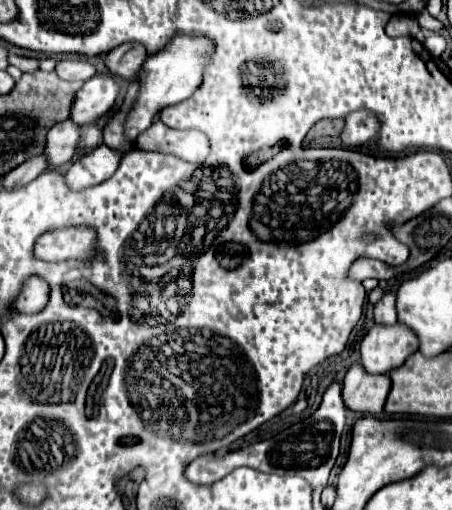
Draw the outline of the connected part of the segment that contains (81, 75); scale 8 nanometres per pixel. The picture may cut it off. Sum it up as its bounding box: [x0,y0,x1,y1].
[55,59,97,81]

